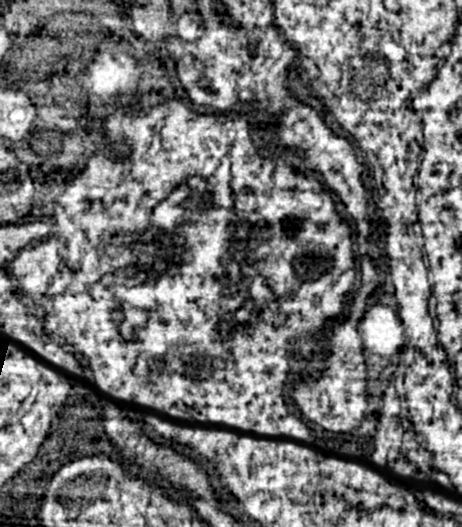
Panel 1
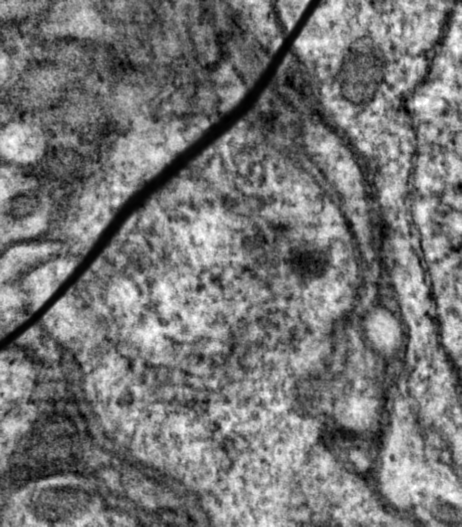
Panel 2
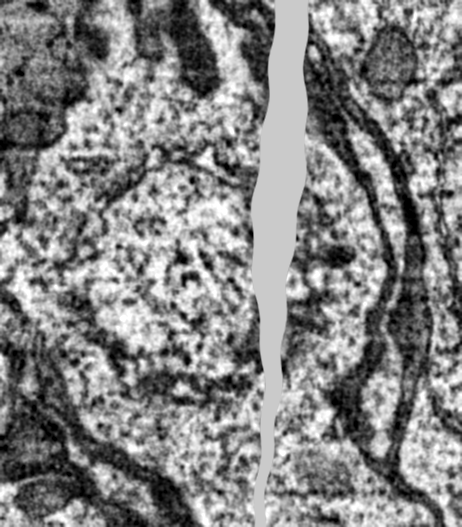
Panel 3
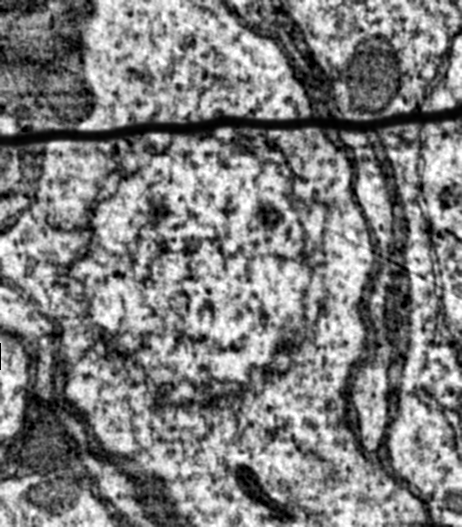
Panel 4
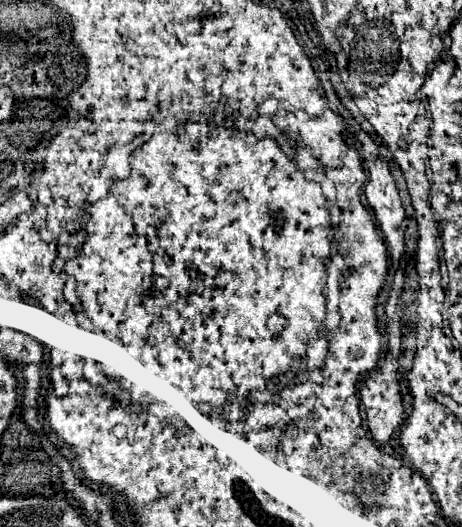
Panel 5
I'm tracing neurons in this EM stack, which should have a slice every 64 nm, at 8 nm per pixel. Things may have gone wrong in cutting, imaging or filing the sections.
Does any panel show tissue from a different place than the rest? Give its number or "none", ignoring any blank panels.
none

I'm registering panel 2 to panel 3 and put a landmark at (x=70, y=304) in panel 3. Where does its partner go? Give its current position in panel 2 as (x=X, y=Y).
(x=87, y=319)

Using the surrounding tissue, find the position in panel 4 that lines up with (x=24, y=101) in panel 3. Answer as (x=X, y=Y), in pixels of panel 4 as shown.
(x=44, y=121)

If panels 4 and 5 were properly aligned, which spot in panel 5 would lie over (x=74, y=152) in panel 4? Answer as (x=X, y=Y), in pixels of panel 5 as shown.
(x=82, y=157)

